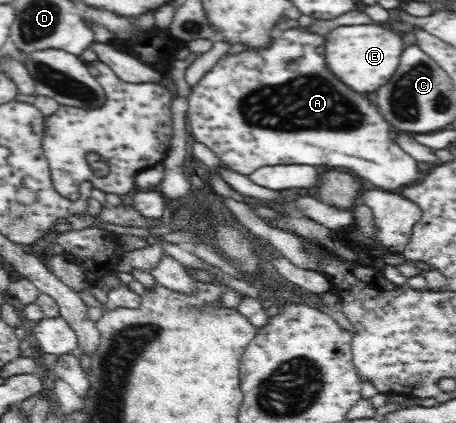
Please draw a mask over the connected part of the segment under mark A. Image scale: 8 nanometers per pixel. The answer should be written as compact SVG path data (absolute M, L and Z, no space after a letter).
M292 27L286 31L278 32L271 40L269 46L261 48L260 51L247 51L238 53L228 53L223 56L215 64L210 72L206 72L199 80L198 84L192 85L190 90L190 110L186 114L186 118L190 120L192 132L197 138L197 142L201 142L211 148L220 160L224 160L232 171L250 176L252 172L256 172L262 166L288 166L292 164L306 164L310 166L324 166L338 169L352 169L350 173L358 175L360 179L368 184L380 188L384 191L396 192L398 188L404 184L410 184L419 179L417 161L409 154L406 154L393 139L395 131L391 128L390 123L382 118L382 114L378 112L376 104L360 94L354 92L352 88L346 88L346 84L342 84L342 80L338 80L336 76L330 76L330 72L326 72L326 64L322 64L322 44L326 42L326 37L316 31L310 31L306 27Z

